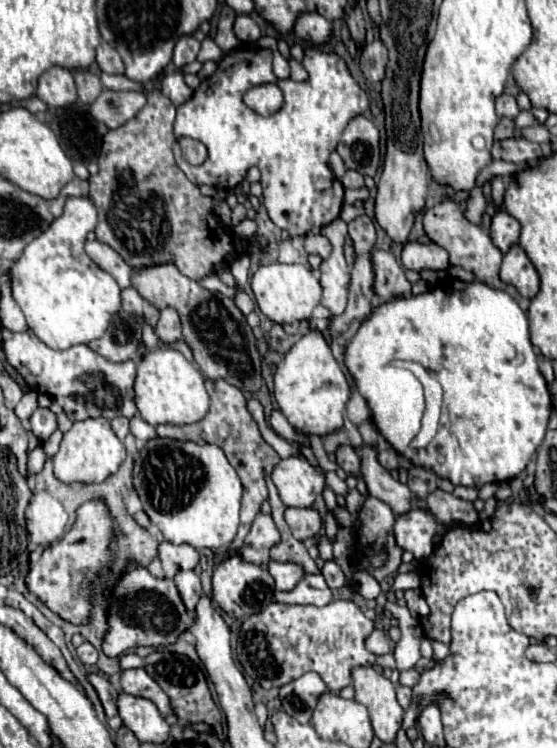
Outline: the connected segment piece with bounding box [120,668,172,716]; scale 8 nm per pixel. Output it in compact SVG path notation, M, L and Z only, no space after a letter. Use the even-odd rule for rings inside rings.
M134 668L134 670L124 670L120 676L120 688L126 694L132 696L140 696L140 698L148 698L150 702L154 702L160 710L162 716L172 714L170 708L170 700L164 694L164 690L146 674L144 668Z

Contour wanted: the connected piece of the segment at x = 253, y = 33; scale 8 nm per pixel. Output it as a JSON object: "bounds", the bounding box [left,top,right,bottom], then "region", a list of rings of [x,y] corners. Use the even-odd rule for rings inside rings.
{"bounds":[234,16,260,42],"region":[[[238,16],[234,22],[234,34],[240,42],[256,42],[260,38],[260,28],[250,16]]]}

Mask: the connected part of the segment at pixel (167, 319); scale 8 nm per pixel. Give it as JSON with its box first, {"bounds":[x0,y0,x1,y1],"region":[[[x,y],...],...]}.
{"bounds":[154,308,182,344],"region":[[[162,308],[160,310],[160,318],[158,318],[158,324],[154,328],[154,334],[164,344],[172,344],[172,342],[176,342],[176,340],[182,338],[180,318],[178,318],[178,314],[176,314],[174,308]]]}

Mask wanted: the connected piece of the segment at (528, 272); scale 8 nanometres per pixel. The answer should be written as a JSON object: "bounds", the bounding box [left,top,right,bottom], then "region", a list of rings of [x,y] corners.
{"bounds":[500,244,540,298],"region":[[[514,244],[502,260],[500,278],[506,284],[512,284],[524,298],[534,298],[540,290],[540,278],[534,264],[528,260],[526,252]]]}

